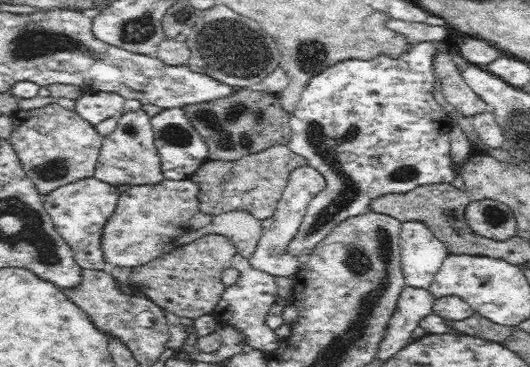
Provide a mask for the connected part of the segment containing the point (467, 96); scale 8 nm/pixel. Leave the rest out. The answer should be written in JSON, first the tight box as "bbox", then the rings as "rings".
{"bbox":[434,47,490,118],"rings":[[[439,47],[434,63],[436,82],[445,96],[445,102],[451,104],[460,116],[472,118],[490,112],[490,107],[473,94],[473,91],[464,83],[450,54],[451,51],[447,48]]]}

